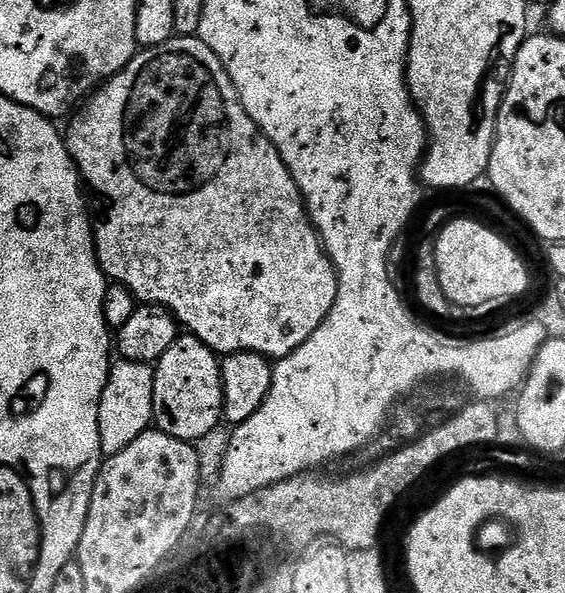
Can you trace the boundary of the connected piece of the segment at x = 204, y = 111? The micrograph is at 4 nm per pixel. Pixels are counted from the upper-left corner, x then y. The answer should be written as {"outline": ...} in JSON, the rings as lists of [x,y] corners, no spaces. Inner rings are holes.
{"outline":[[[191,34],[191,36],[181,36],[181,37],[180,37],[180,36],[181,36],[181,35],[178,35],[178,36],[177,36],[177,37],[176,37],[176,38],[174,38],[174,39],[172,39],[172,40],[168,40],[168,41],[167,41],[167,42],[163,42],[163,43],[162,43],[162,44],[158,44],[158,45],[156,45],[156,46],[154,46],[154,47],[151,47],[151,48],[148,48],[148,49],[144,49],[144,50],[143,50],[143,51],[140,51],[140,52],[139,52],[139,53],[137,53],[137,54],[136,54],[136,56],[134,56],[134,57],[133,57],[133,60],[132,60],[132,62],[131,62],[131,63],[129,63],[129,64],[128,64],[128,66],[126,66],[126,67],[125,67],[125,68],[124,68],[124,70],[123,70],[123,72],[117,72],[117,73],[116,73],[116,75],[114,75],[114,76],[113,76],[113,77],[112,77],[112,79],[110,79],[110,80],[109,80],[109,81],[106,81],[106,82],[105,82],[105,84],[103,84],[103,85],[102,85],[102,86],[101,86],[101,87],[100,87],[100,88],[99,88],[99,89],[96,89],[96,90],[95,90],[95,91],[94,91],[94,92],[93,92],[93,93],[92,93],[92,94],[91,94],[91,95],[90,95],[90,98],[89,98],[89,99],[88,99],[88,100],[87,100],[87,101],[86,101],[86,102],[85,102],[85,103],[84,103],[84,104],[83,104],[83,105],[82,105],[82,108],[81,108],[81,109],[80,109],[80,110],[79,110],[79,111],[78,111],[78,112],[77,112],[77,113],[76,113],[76,114],[75,114],[75,115],[74,115],[74,116],[73,116],[73,117],[72,117],[72,118],[71,118],[71,119],[70,119],[70,122],[71,122],[71,121],[72,121],[72,122],[71,122],[71,124],[70,124],[70,126],[69,126],[69,132],[68,132],[68,131],[67,131],[67,137],[66,137],[66,144],[67,144],[67,145],[68,145],[68,147],[69,147],[69,155],[70,155],[70,156],[71,156],[71,157],[72,157],[72,159],[73,159],[73,162],[74,162],[74,164],[76,164],[76,165],[77,165],[77,167],[78,167],[78,171],[79,171],[79,172],[80,172],[80,173],[81,173],[81,174],[87,174],[87,176],[89,176],[89,180],[93,180],[93,186],[95,186],[95,188],[97,188],[97,190],[99,190],[99,192],[103,192],[103,194],[105,194],[105,196],[107,196],[107,198],[111,198],[111,200],[113,200],[113,208],[115,208],[115,210],[99,210],[99,214],[101,214],[101,218],[100,218],[100,220],[99,220],[99,221],[97,221],[97,222],[95,222],[95,223],[94,223],[94,240],[95,240],[95,242],[96,242],[96,243],[97,243],[97,245],[99,245],[99,248],[101,248],[101,256],[103,256],[103,259],[102,259],[102,260],[101,260],[101,261],[99,261],[99,262],[100,262],[100,264],[101,264],[101,268],[102,268],[102,269],[103,269],[103,270],[104,270],[104,272],[105,272],[105,274],[106,274],[106,277],[107,277],[107,278],[108,278],[108,279],[111,279],[111,280],[112,280],[112,281],[113,281],[113,282],[114,282],[114,283],[120,283],[120,284],[122,284],[122,285],[124,285],[124,286],[126,286],[126,287],[128,287],[128,289],[130,289],[130,291],[131,291],[131,292],[132,292],[132,294],[133,294],[133,296],[134,296],[134,297],[135,297],[135,298],[136,298],[136,299],[137,299],[137,300],[138,300],[138,301],[139,301],[139,302],[140,302],[140,303],[143,303],[143,302],[147,302],[147,303],[149,303],[149,304],[162,304],[162,306],[163,306],[163,307],[165,307],[165,308],[170,308],[170,310],[171,310],[171,311],[173,311],[173,312],[174,312],[174,314],[175,314],[175,315],[177,315],[177,320],[178,320],[178,322],[179,322],[179,323],[181,323],[181,324],[182,324],[182,326],[183,326],[183,327],[185,327],[185,328],[182,328],[182,329],[185,329],[185,330],[188,330],[188,331],[189,331],[189,332],[190,332],[190,333],[192,333],[192,335],[195,335],[195,336],[197,336],[197,337],[198,337],[198,338],[199,338],[199,339],[201,339],[201,340],[202,340],[202,342],[203,342],[203,343],[205,343],[205,345],[206,345],[206,346],[208,346],[208,347],[209,347],[209,348],[210,348],[210,349],[211,349],[211,350],[212,350],[212,351],[213,351],[213,352],[215,352],[215,353],[218,353],[218,354],[228,354],[228,353],[231,353],[231,352],[257,352],[257,353],[258,353],[258,354],[260,354],[260,355],[261,355],[261,356],[263,356],[263,357],[266,357],[266,358],[272,358],[272,359],[273,359],[273,360],[274,360],[274,361],[279,361],[279,360],[281,360],[281,359],[283,359],[283,357],[285,357],[285,356],[290,356],[290,354],[291,354],[291,353],[293,353],[293,352],[294,352],[294,351],[295,351],[295,349],[297,349],[297,348],[298,348],[298,347],[299,347],[299,346],[303,346],[303,342],[307,342],[307,338],[311,338],[311,334],[315,334],[315,330],[319,330],[319,326],[320,326],[320,325],[321,325],[321,324],[322,324],[322,322],[323,322],[323,321],[325,321],[325,319],[326,319],[326,318],[327,318],[327,314],[328,314],[328,313],[329,313],[329,311],[330,311],[330,310],[331,310],[331,306],[335,306],[335,298],[336,298],[336,297],[337,297],[337,269],[336,269],[336,268],[334,268],[334,266],[333,266],[333,260],[332,260],[332,258],[330,258],[330,257],[329,257],[329,253],[328,253],[328,252],[326,252],[326,250],[325,250],[325,246],[324,246],[324,244],[322,244],[322,243],[321,243],[321,238],[320,238],[320,236],[318,236],[318,234],[317,234],[317,229],[316,229],[316,228],[314,228],[314,226],[313,226],[313,221],[312,221],[312,220],[310,220],[310,219],[309,219],[309,214],[308,214],[308,211],[307,211],[307,209],[306,209],[306,206],[305,206],[305,199],[303,199],[303,197],[302,197],[302,196],[301,196],[301,191],[300,191],[300,190],[299,190],[299,186],[298,186],[298,185],[297,185],[297,182],[296,182],[296,180],[295,180],[295,178],[294,178],[294,177],[293,177],[293,175],[292,175],[292,174],[290,174],[290,173],[289,173],[289,167],[287,167],[287,165],[285,165],[285,163],[284,163],[284,162],[283,162],[283,158],[282,158],[282,157],[281,157],[281,155],[280,155],[280,154],[279,154],[279,150],[278,150],[278,149],[277,149],[277,147],[276,147],[276,146],[274,146],[274,144],[272,144],[272,143],[271,143],[271,142],[270,142],[270,140],[269,140],[269,139],[267,139],[267,137],[266,137],[266,136],[265,136],[265,135],[264,135],[264,134],[263,134],[263,133],[261,133],[261,131],[260,131],[260,130],[259,130],[259,126],[258,126],[258,125],[257,125],[257,124],[256,124],[256,123],[255,123],[255,122],[254,122],[254,121],[253,121],[253,119],[251,119],[251,118],[250,118],[250,116],[249,116],[249,115],[248,115],[248,114],[247,114],[247,110],[246,110],[246,109],[245,109],[245,108],[244,108],[244,107],[243,107],[243,105],[241,105],[241,99],[240,99],[240,98],[239,98],[239,94],[238,94],[238,93],[237,93],[237,91],[236,91],[236,90],[235,90],[235,86],[234,86],[234,85],[233,85],[233,83],[232,83],[232,82],[231,82],[231,78],[230,78],[230,77],[229,77],[229,75],[228,75],[228,74],[227,74],[227,70],[226,70],[226,69],[225,69],[225,67],[224,67],[224,66],[223,66],[223,62],[219,62],[219,58],[218,58],[218,57],[217,57],[217,56],[216,56],[216,55],[215,55],[215,54],[214,54],[214,52],[213,52],[213,51],[212,51],[212,50],[211,50],[211,46],[207,46],[207,45],[206,45],[206,44],[205,44],[205,43],[203,43],[203,41],[201,41],[201,39],[198,39],[198,37],[197,37],[197,36],[196,36],[196,35],[193,35],[193,34]]]}

